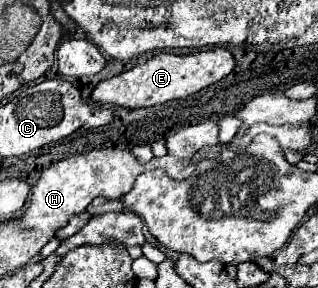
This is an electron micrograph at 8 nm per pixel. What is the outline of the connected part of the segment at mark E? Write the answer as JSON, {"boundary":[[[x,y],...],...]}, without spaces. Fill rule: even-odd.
{"boundary":[[[224,47],[196,51],[190,55],[158,53],[158,55],[150,57],[146,63],[140,63],[140,65],[132,67],[130,71],[124,71],[120,75],[96,85],[96,89],[92,91],[92,101],[102,103],[102,105],[130,107],[130,109],[154,107],[154,105],[162,105],[166,101],[194,95],[194,93],[202,91],[204,87],[224,79],[228,73],[234,71],[234,67],[236,67],[234,55]]]}

